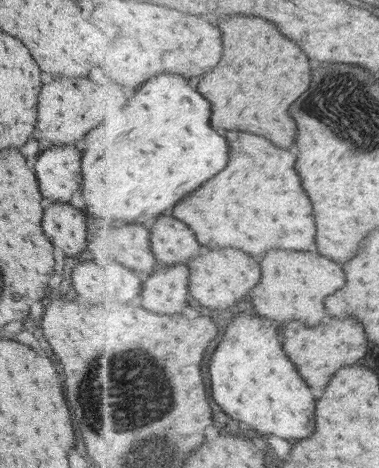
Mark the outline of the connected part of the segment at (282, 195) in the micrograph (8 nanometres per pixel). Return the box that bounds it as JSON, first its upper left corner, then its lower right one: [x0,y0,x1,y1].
[174,131,318,255]

